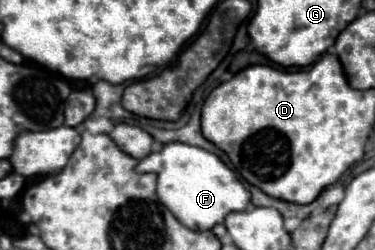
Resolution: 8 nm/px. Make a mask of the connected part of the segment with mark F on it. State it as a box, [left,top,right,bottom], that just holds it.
[136,143,252,231]

